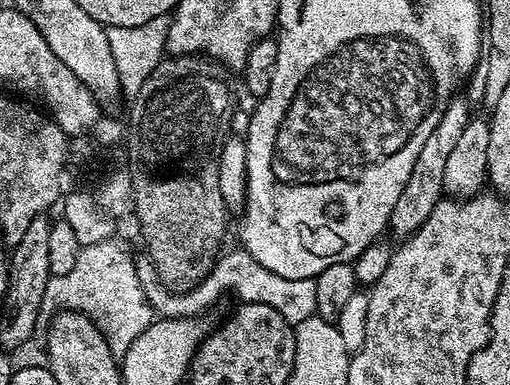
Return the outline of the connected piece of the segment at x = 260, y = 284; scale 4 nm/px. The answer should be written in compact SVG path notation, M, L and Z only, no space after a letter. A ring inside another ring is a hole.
M236 247L232 253L227 253L223 258L212 264L211 272L202 277L191 289L172 291L164 285L155 273L150 257L146 255L134 258L137 278L147 296L154 312L160 318L191 317L198 318L203 308L214 303L226 289L232 289L243 303L265 303L273 307L288 321L291 326L300 325L305 319L316 316L315 303L317 301L317 289L315 282L310 277L298 277L297 279L285 279L281 275L275 275L273 271L265 271L257 259L249 256L246 249Z

